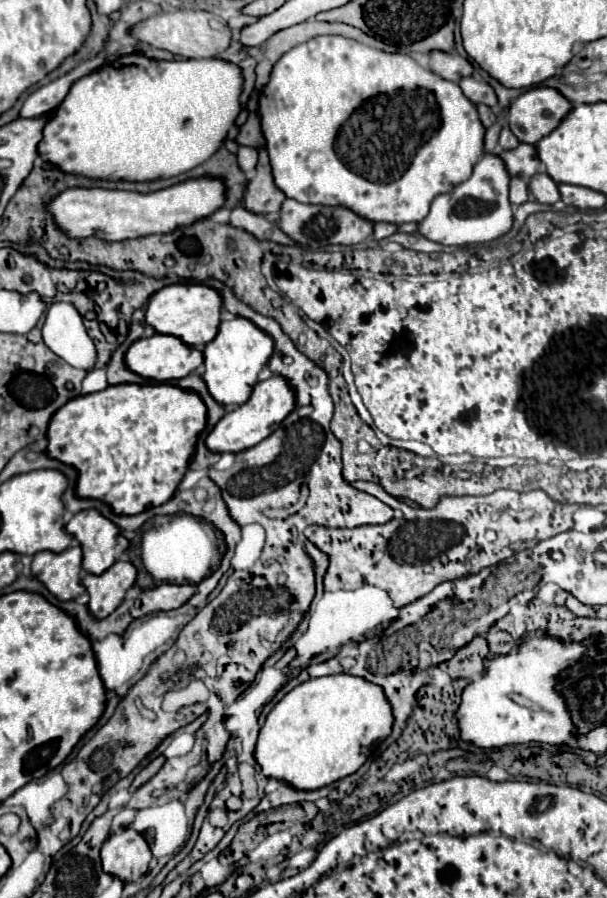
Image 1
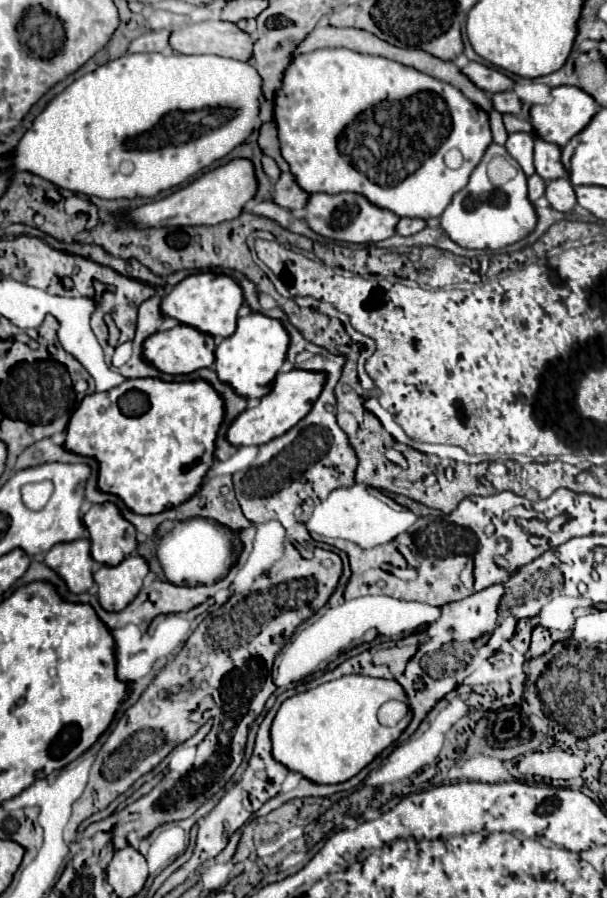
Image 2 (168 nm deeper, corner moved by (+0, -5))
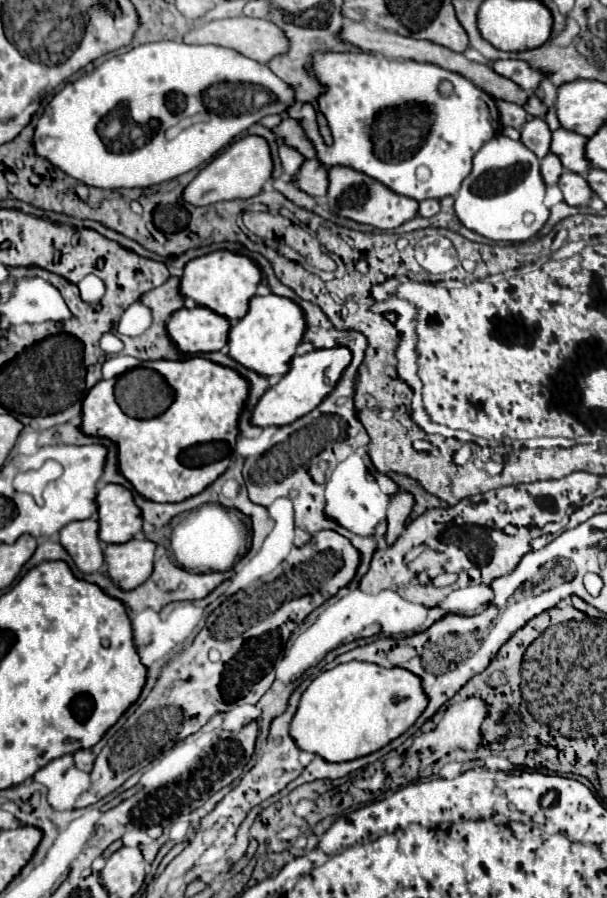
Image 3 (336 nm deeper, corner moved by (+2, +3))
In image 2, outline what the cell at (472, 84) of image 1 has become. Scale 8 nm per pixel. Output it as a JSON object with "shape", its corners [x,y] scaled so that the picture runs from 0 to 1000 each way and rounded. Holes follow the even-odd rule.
{"shape":[[[822,102],[822,105],[812,105],[812,116],[822,125],[839,125],[839,127],[855,127],[858,125],[858,111],[848,102]]]}

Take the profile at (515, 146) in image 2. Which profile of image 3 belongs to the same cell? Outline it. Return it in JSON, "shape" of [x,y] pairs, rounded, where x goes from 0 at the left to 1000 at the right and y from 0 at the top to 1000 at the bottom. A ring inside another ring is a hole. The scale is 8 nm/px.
{"shape":[[[878,131],[865,136],[855,145],[858,154],[855,158],[865,160],[875,169],[881,169],[885,176],[898,176],[904,171],[904,158],[908,158],[908,145],[891,131]]]}

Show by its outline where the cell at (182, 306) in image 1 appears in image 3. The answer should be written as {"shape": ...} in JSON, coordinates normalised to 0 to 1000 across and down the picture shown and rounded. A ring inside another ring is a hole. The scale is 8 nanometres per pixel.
{"shape":[[[361,278],[328,285],[305,296],[295,314],[295,325],[298,330],[321,334],[325,341],[338,341],[374,356],[394,356],[407,350],[410,334],[417,332],[427,312],[430,303],[407,285],[394,285],[377,278]]]}

